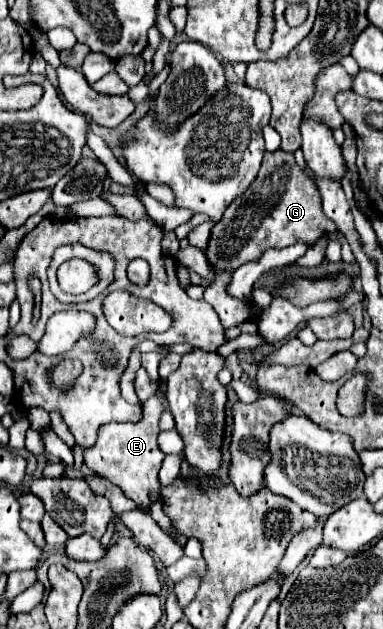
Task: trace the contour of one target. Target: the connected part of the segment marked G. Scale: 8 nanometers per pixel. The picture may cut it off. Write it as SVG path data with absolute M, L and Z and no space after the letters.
M278 148L274 152L264 152L262 168L256 180L228 206L222 220L214 224L206 256L218 270L234 272L238 266L258 260L268 248L286 248L294 242L312 244L324 232L334 230L334 222L322 212L316 182L296 164L294 154Z

